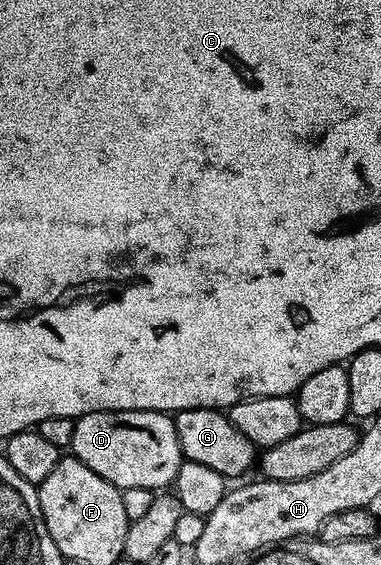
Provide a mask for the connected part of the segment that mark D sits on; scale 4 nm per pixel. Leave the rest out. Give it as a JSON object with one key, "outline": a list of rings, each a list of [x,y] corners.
{"outline":[[[95,411],[76,420],[71,454],[98,477],[121,489],[164,489],[175,484],[182,462],[180,442],[171,414],[162,411]]]}

